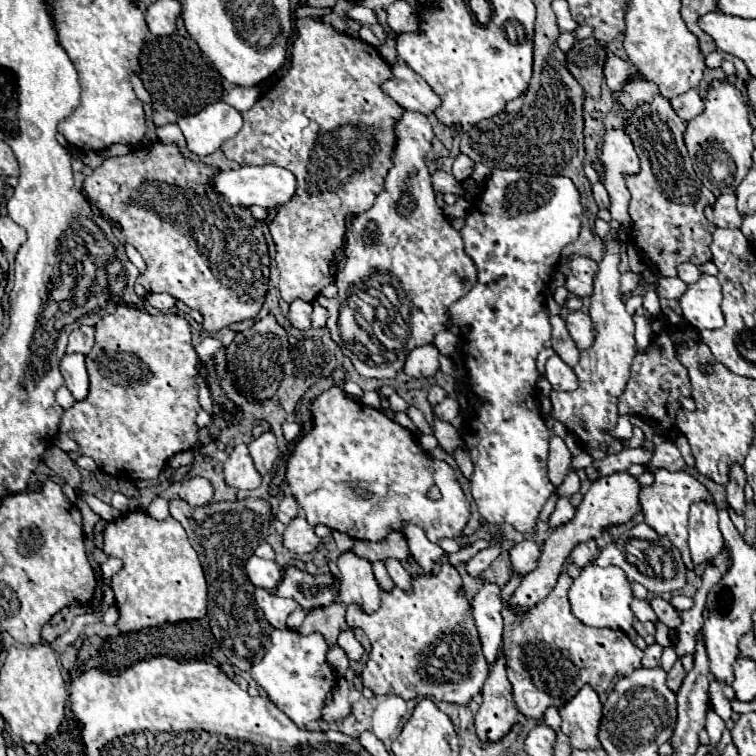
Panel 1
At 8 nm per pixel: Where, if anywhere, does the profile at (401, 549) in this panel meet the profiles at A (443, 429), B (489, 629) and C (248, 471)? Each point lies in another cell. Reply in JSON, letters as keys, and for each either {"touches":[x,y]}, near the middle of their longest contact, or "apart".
{"A":"apart","B":"apart","C":"apart"}

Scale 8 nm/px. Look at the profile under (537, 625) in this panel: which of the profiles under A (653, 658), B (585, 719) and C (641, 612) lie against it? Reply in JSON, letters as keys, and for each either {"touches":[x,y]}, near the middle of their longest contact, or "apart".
{"A":{"touches":[641,659]},"B":{"touches":[577,692]},"C":"apart"}

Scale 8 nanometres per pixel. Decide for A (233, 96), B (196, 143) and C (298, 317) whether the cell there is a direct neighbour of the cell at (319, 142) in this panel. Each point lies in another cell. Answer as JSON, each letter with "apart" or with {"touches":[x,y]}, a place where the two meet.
{"A":{"touches":[252,105]},"B":{"touches":[237,132]},"C":{"touches":[301,300]}}

